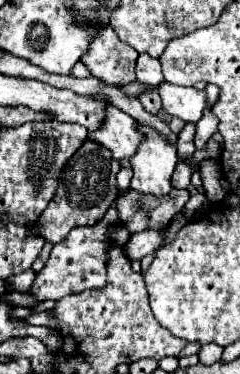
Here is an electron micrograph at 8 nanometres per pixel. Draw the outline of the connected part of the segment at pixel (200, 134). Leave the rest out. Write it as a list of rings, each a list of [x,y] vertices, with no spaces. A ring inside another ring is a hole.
[[[207,108],[207,112],[203,112],[203,118],[197,122],[197,134],[195,134],[195,146],[197,150],[205,150],[209,138],[215,134],[217,130],[217,116],[211,112],[211,108]]]

